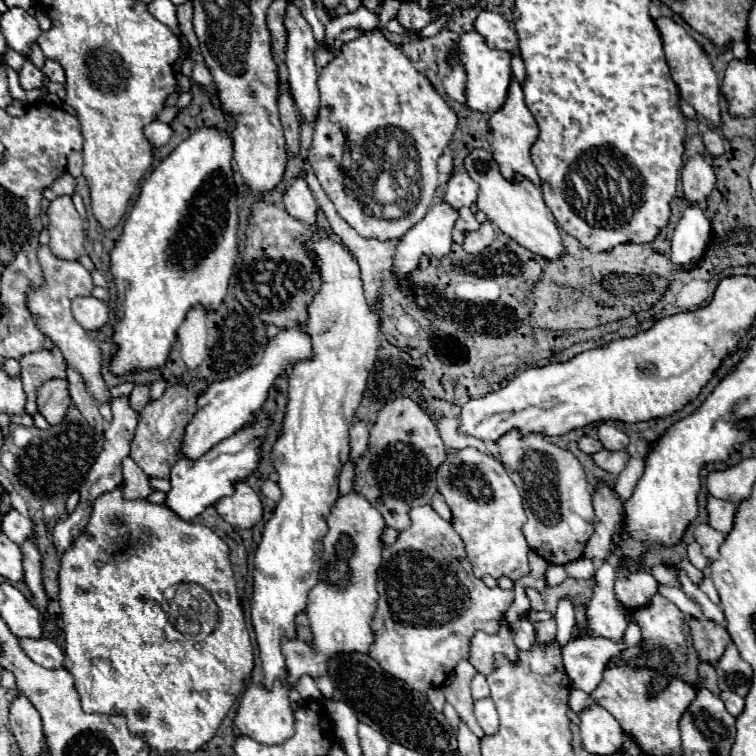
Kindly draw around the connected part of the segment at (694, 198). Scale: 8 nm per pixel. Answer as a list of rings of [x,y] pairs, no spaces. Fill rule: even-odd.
[[[696,154],[688,158],[682,168],[682,186],[686,194],[686,202],[704,202],[706,196],[714,190],[716,176],[704,154]]]

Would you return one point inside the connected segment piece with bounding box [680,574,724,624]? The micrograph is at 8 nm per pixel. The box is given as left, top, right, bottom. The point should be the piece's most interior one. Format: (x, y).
(711, 611)

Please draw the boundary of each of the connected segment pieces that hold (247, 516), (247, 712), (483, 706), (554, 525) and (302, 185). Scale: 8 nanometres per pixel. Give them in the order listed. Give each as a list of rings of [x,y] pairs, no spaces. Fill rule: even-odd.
[[[238,482],[236,492],[216,502],[218,514],[236,528],[252,528],[262,520],[260,496],[246,484]]]
[[[250,684],[246,692],[240,698],[238,712],[234,716],[234,736],[246,736],[252,738],[260,744],[282,744],[294,734],[294,712],[290,712],[290,702],[288,702],[288,688],[276,686],[272,690],[264,690],[262,684]]]
[[[490,698],[476,700],[474,702],[474,714],[478,718],[478,724],[482,726],[484,734],[496,734],[498,732],[498,712],[494,708],[494,702]]]
[[[512,430],[512,434],[504,434],[504,438],[498,442],[498,448],[500,460],[522,496],[524,512],[528,516],[522,530],[530,548],[550,564],[564,566],[582,558],[584,546],[594,534],[594,488],[588,484],[576,456],[548,442],[540,434],[520,438],[516,430]]]
[[[296,178],[292,182],[292,186],[286,190],[282,200],[284,200],[286,212],[292,218],[296,218],[296,220],[300,220],[308,226],[316,226],[318,204],[316,204],[316,200],[314,200],[314,196],[312,196],[304,178]]]

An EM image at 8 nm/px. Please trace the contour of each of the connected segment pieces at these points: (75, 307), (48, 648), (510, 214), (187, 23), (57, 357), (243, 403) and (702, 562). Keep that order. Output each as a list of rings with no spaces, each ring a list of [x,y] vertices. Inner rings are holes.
[[[88,296],[88,298],[74,298],[72,300],[72,314],[84,326],[84,330],[100,330],[106,326],[110,318],[110,308],[106,302]]]
[[[22,638],[20,640],[22,650],[40,666],[54,670],[54,668],[62,668],[64,666],[64,652],[58,648],[56,642],[48,640],[48,638],[40,638],[40,640],[32,640],[32,638]]]
[[[472,150],[470,156],[464,160],[464,166],[472,178],[480,184],[478,194],[478,210],[482,210],[490,222],[494,222],[504,234],[508,234],[514,242],[520,246],[532,250],[538,256],[544,256],[546,260],[558,260],[566,254],[562,244],[562,228],[554,220],[552,212],[548,210],[540,188],[536,188],[530,180],[518,178],[516,182],[508,182],[494,162],[492,154],[486,150]]]
[[[186,2],[182,6],[176,8],[176,16],[178,16],[178,22],[180,22],[180,28],[182,28],[182,34],[184,38],[190,42],[190,48],[198,48],[198,38],[194,34],[194,28],[192,25],[193,18],[193,4]]]
[[[40,350],[36,354],[26,354],[22,360],[22,384],[28,396],[26,412],[34,416],[36,408],[36,388],[52,378],[66,378],[66,360],[60,350]]]
[[[300,326],[284,328],[280,330],[272,340],[266,342],[258,364],[226,378],[220,382],[214,382],[208,386],[208,390],[198,398],[198,410],[192,418],[192,422],[186,426],[184,444],[182,444],[182,456],[184,458],[200,458],[204,452],[208,452],[216,442],[230,438],[236,430],[246,426],[254,414],[264,406],[270,388],[274,386],[276,378],[284,374],[288,368],[292,368],[296,362],[314,358],[312,352],[312,338],[306,330]]]
[[[698,542],[688,544],[688,560],[690,560],[696,568],[700,568],[700,570],[704,570],[704,568],[710,564],[710,560],[702,554],[702,548],[700,548]]]

